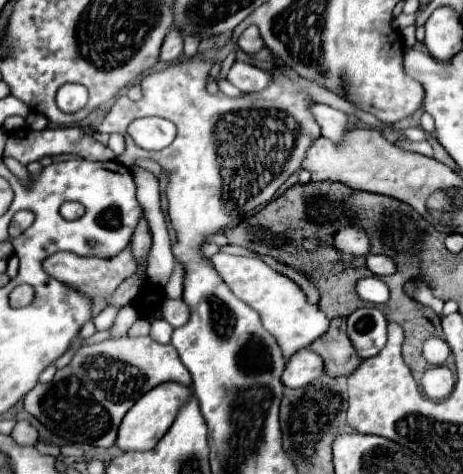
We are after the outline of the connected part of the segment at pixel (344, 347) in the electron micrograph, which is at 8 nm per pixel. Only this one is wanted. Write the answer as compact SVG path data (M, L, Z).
M345 317L331 319L331 325L325 335L311 343L311 349L319 353L325 361L325 373L331 377L351 375L355 367L361 363L353 347L349 345L349 337L345 333Z

